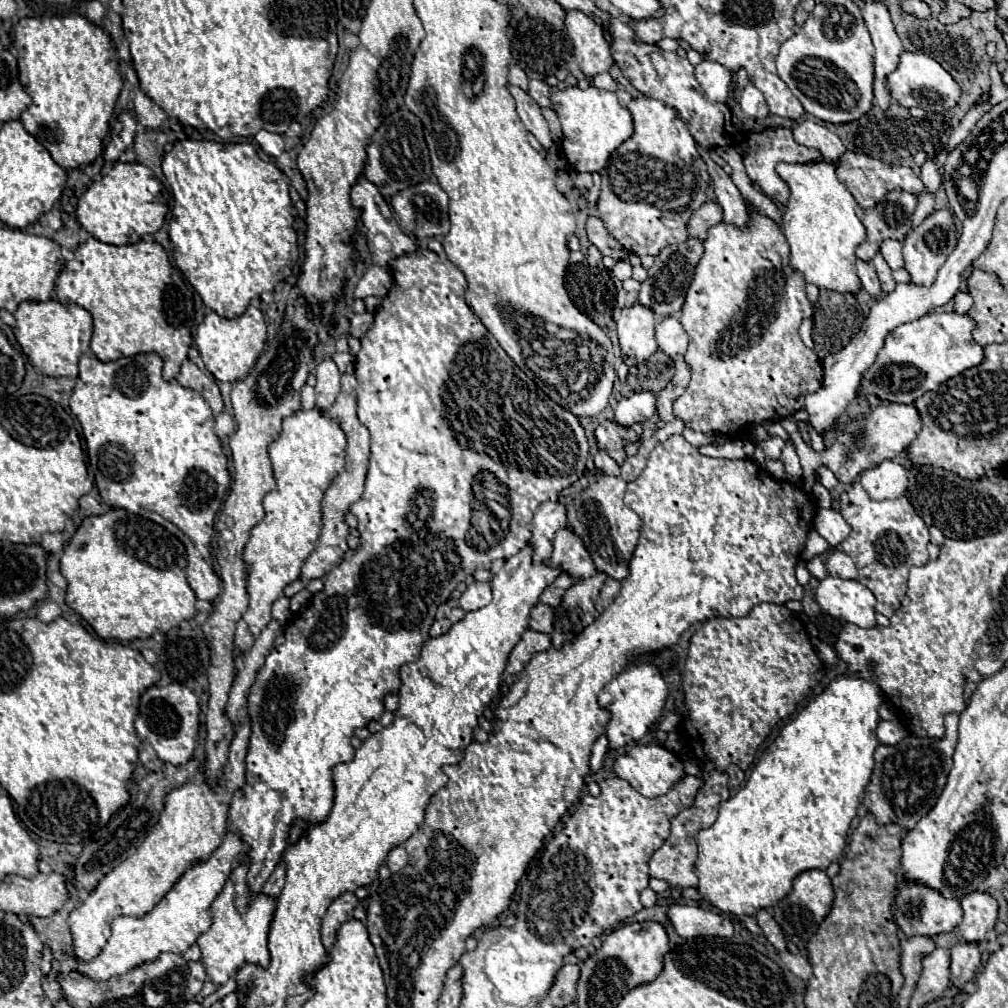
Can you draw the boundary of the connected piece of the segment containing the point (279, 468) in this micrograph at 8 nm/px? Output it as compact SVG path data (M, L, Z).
M299 409L285 417L279 439L269 445L277 489L263 499L265 517L251 529L251 539L245 545L243 559L249 567L247 593L249 609L237 623L235 655L247 651L259 633L271 621L271 605L283 595L283 589L299 579L305 559L315 549L321 535L321 499L333 479L345 469L345 433L333 417L319 409Z

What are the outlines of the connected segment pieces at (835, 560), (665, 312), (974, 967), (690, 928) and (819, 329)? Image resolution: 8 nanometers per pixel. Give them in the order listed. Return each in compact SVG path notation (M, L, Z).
M833 549L827 557L827 573L831 577L839 577L839 579L857 579L857 567L851 561L851 557L839 549Z
M689 237L685 243L679 245L669 245L665 247L657 257L653 267L649 269L647 279L641 283L641 291L637 301L645 307L649 307L657 317L677 317L681 313L683 301L685 301L685 293L693 281L693 273L695 273L695 265L701 259L703 253L703 241Z
M955 943L951 947L951 983L963 991L981 967L981 953L975 943Z
M671 905L667 911L669 923L679 937L731 937L735 927L727 915L713 913L699 905Z
M821 289L813 315L813 351L819 359L839 353L861 329L863 311L851 293Z

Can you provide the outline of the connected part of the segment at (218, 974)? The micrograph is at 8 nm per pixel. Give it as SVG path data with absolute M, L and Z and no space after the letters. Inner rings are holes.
M243 855L239 865L233 867L223 891L211 905L211 917L213 917L211 929L207 933L201 933L201 937L197 939L197 945L203 951L201 961L205 963L209 979L217 987L223 985L245 963L257 963L263 967L269 965L267 935L275 913L275 899L265 897L265 893L249 893L245 881L247 871L249 865L245 865L245 855ZM227 957L231 957L231 961L227 961Z

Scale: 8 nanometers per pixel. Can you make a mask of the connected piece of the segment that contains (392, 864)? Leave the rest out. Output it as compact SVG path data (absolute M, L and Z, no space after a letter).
M399 845L399 847L391 849L391 853L387 855L387 867L389 867L389 871L391 871L391 873L397 873L397 871L401 871L405 865L407 865L407 851L405 851L405 847Z

